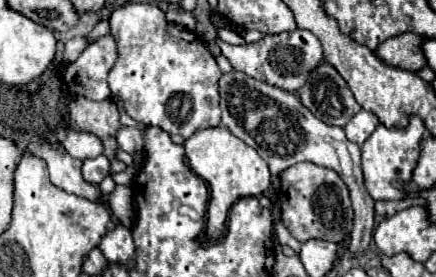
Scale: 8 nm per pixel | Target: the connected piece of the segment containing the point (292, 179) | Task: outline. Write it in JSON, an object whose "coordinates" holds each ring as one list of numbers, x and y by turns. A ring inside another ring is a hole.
{"coordinates":[[297,163,281,173,279,207,283,225,301,243,309,239,341,243,353,227,353,209,347,185,333,169,319,167,313,163]]}

